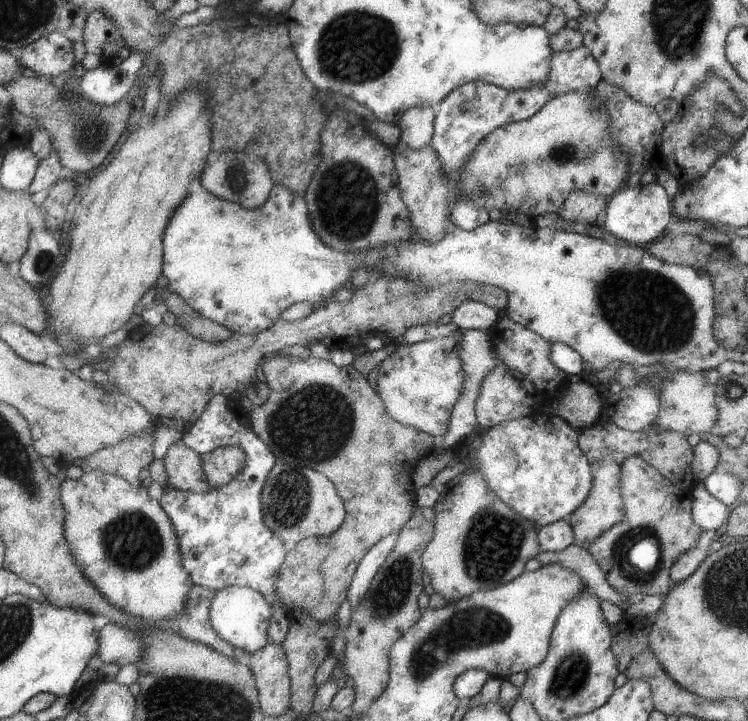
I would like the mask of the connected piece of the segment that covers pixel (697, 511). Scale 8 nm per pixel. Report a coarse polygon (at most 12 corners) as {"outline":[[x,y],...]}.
{"outline":[[701,482],[688,494],[692,519],[714,531],[726,522],[731,507],[710,495]]}

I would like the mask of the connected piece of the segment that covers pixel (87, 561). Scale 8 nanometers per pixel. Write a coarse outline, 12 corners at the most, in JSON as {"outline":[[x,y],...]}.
{"outline":[[59,484],[63,537],[131,618],[171,620],[193,584],[147,488]]}

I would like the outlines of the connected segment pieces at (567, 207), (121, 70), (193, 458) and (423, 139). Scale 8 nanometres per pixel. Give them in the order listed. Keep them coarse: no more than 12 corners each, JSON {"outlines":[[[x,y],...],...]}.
{"outlines":[[[575,189],[556,213],[591,226],[599,222],[608,198]],[[148,53],[80,71],[77,90],[100,105],[117,102]],[[181,441],[162,461],[167,487],[196,493],[213,488],[201,456]],[[411,107],[397,124],[399,143],[429,145],[435,109]]]}

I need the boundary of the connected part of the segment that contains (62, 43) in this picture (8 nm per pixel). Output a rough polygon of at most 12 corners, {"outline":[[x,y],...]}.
{"outline":[[56,31],[26,44],[17,59],[47,79],[76,66]]}

